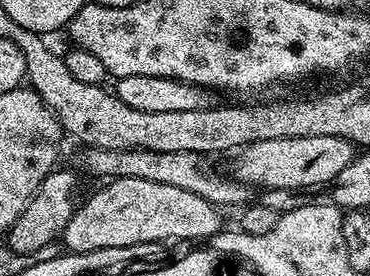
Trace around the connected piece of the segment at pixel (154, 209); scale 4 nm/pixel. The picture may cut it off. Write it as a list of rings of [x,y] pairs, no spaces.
[[[115,178],[102,186],[105,187],[95,191],[85,203],[82,201],[74,209],[71,220],[67,220],[63,246],[70,254],[99,252],[99,248],[127,248],[127,244],[185,242],[188,238],[209,240],[223,229],[222,211],[203,200],[203,196],[187,192],[187,188],[134,178]]]

